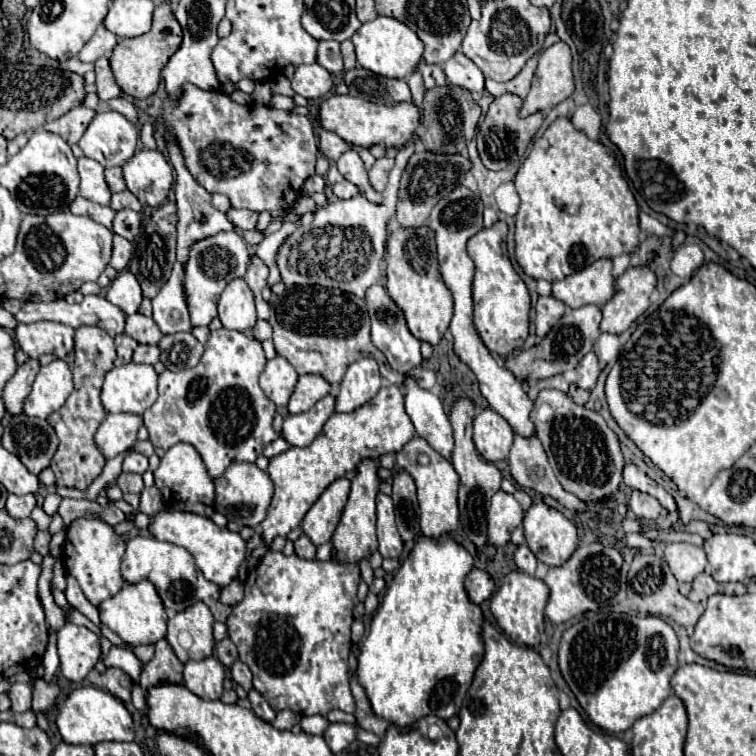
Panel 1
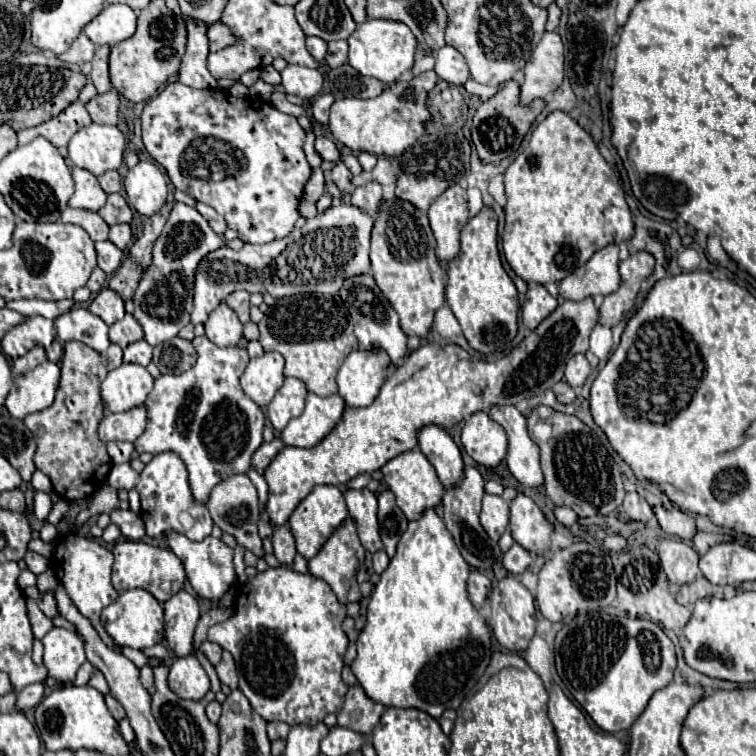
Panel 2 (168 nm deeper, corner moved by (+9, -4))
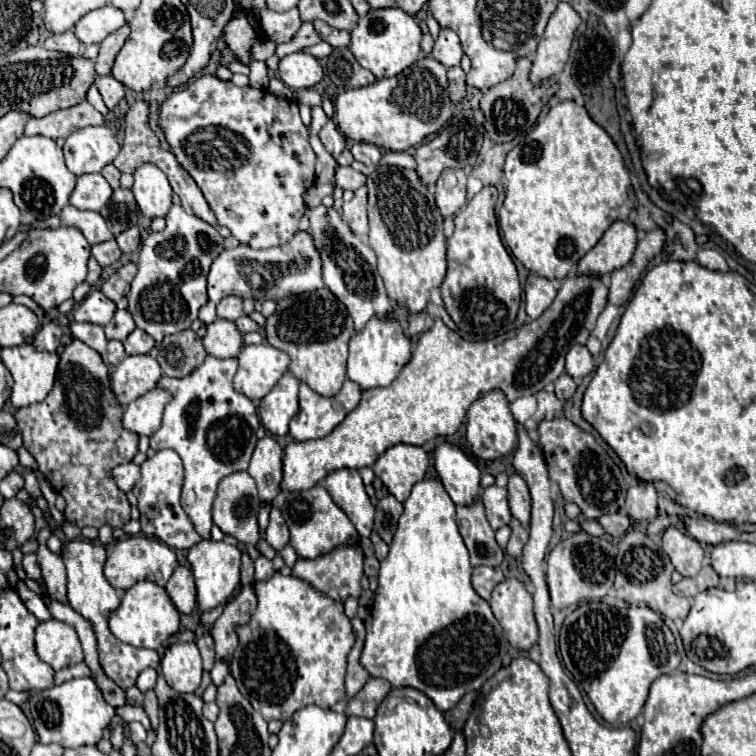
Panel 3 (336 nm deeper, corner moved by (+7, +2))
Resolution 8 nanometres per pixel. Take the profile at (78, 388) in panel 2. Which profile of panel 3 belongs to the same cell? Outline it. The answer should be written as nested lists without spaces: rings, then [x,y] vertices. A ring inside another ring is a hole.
[[[74,340],[72,344],[68,344],[64,352],[60,354],[56,382],[52,392],[46,396],[46,400],[38,404],[30,404],[26,408],[18,408],[14,412],[16,424],[22,430],[24,448],[30,450],[30,454],[34,456],[38,470],[48,480],[62,480],[58,494],[62,494],[66,500],[64,518],[76,524],[78,528],[84,528],[84,526],[100,528],[104,524],[112,528],[122,528],[130,520],[130,504],[126,500],[126,494],[112,480],[112,470],[118,464],[132,462],[134,454],[138,452],[138,434],[124,430],[122,414],[124,414],[124,408],[122,404],[116,402],[116,396],[112,394],[112,388],[110,388],[108,366],[104,364],[104,360],[100,358],[96,350],[92,350],[80,340]]]

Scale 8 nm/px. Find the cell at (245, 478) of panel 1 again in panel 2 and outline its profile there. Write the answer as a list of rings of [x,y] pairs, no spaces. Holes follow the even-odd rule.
[[[234,474],[226,480],[222,480],[220,484],[216,484],[216,488],[210,494],[208,500],[208,510],[210,516],[214,520],[214,524],[222,530],[228,532],[236,538],[236,542],[240,546],[244,546],[246,550],[250,550],[254,556],[262,558],[264,556],[264,548],[262,548],[262,538],[258,536],[258,520],[260,520],[260,506],[258,506],[258,492],[254,488],[254,484],[250,482],[250,478],[246,474]]]

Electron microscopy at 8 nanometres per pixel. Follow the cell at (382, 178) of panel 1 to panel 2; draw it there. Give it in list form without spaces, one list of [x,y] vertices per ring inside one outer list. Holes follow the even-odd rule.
[[[368,182],[366,186],[360,186],[352,192],[352,204],[360,206],[362,210],[366,210],[368,214],[376,214],[378,208],[378,200],[382,198],[382,186],[378,182]]]

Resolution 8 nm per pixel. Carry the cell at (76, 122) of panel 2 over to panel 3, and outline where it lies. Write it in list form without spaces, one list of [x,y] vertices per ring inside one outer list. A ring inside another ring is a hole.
[[[82,102],[72,108],[52,112],[44,118],[32,118],[26,124],[26,134],[28,136],[40,134],[58,140],[58,138],[68,138],[76,128],[100,126],[100,124],[104,124],[104,116],[90,102]]]

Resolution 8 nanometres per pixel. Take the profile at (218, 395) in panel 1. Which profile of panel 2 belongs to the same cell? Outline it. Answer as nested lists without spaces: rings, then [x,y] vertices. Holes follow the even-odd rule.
[[[206,336],[194,338],[192,344],[196,344],[198,360],[196,364],[186,370],[182,376],[160,376],[154,380],[154,388],[148,394],[146,400],[146,412],[148,412],[148,424],[144,434],[134,442],[136,450],[160,454],[160,452],[176,452],[182,462],[188,468],[190,474],[190,488],[196,500],[208,502],[210,490],[222,482],[226,476],[242,474],[250,468],[252,454],[262,444],[262,430],[264,430],[264,412],[262,408],[250,400],[240,386],[240,376],[246,370],[246,364],[250,362],[250,356],[244,346],[226,346],[218,348],[214,342],[210,342]]]

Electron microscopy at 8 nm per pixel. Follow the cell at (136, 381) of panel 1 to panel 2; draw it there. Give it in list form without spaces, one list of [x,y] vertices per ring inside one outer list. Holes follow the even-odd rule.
[[[122,364],[110,370],[100,386],[100,394],[108,412],[126,412],[142,406],[150,394],[154,378],[140,364]]]

